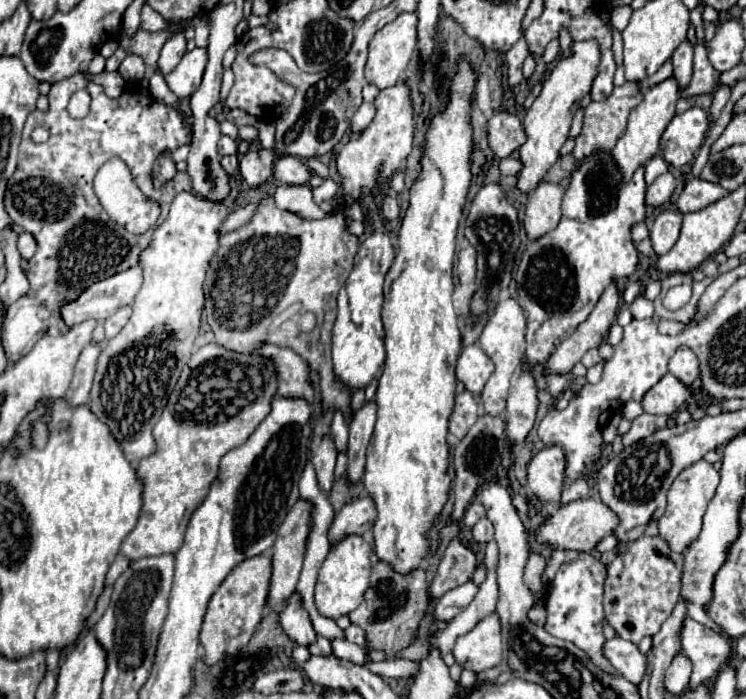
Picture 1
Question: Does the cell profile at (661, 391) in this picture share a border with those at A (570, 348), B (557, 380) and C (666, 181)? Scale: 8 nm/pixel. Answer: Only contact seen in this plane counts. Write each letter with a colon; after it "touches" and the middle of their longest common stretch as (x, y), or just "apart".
A: apart
B: apart
C: apart

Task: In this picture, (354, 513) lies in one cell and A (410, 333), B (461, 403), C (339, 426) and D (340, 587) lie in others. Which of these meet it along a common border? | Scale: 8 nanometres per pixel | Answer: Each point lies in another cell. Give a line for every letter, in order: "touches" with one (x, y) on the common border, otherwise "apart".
A: touches (375, 511)
B: apart
C: apart
D: touches (346, 536)

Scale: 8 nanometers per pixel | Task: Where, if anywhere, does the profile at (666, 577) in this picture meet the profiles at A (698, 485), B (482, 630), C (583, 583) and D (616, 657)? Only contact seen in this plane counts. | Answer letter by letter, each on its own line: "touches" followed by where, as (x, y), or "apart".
A: touches (668, 545)
B: apart
C: touches (603, 594)
D: touches (627, 639)

